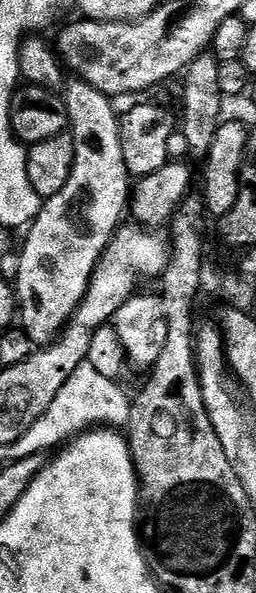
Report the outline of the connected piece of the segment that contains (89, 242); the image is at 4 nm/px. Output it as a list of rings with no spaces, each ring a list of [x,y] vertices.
[[[81,79],[69,80],[66,85],[67,91],[68,117],[72,120],[70,137],[76,145],[73,173],[63,192],[43,202],[40,213],[30,226],[32,234],[28,237],[28,250],[24,253],[24,262],[19,266],[18,273],[44,275],[46,289],[62,291],[62,295],[80,293],[85,297],[96,264],[99,263],[112,237],[120,229],[128,205],[130,209],[130,185],[128,187],[130,174],[125,157],[125,146],[120,138],[121,118],[112,110],[113,102],[109,96],[100,93],[94,86]]]

